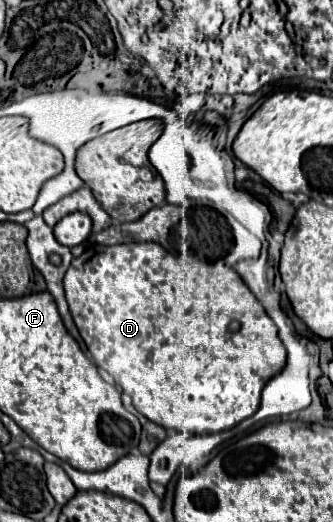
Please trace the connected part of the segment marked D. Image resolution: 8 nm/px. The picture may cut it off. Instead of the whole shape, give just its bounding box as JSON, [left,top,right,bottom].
[64,242,286,434]

